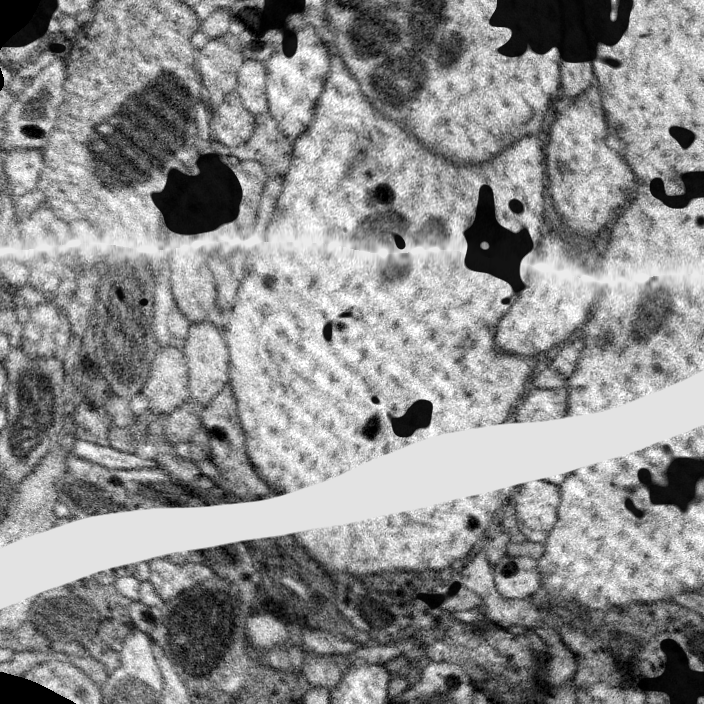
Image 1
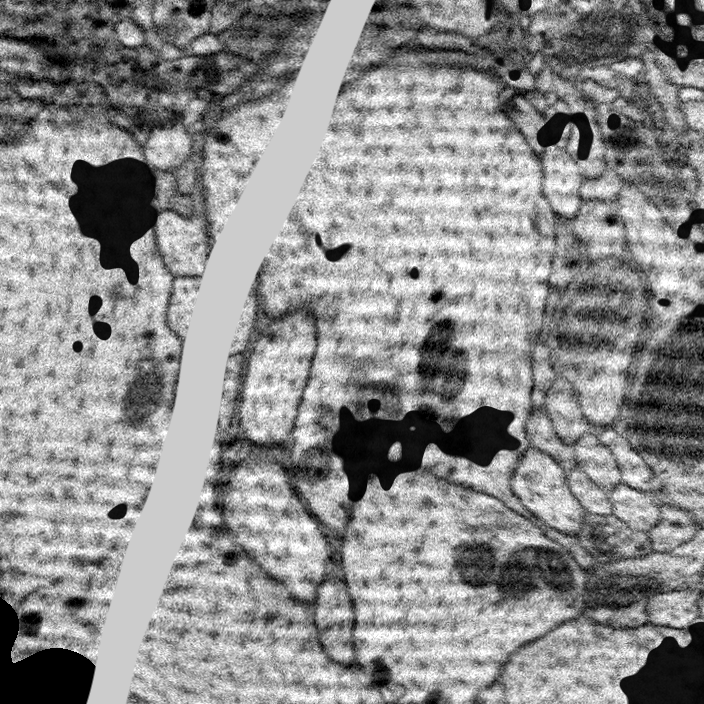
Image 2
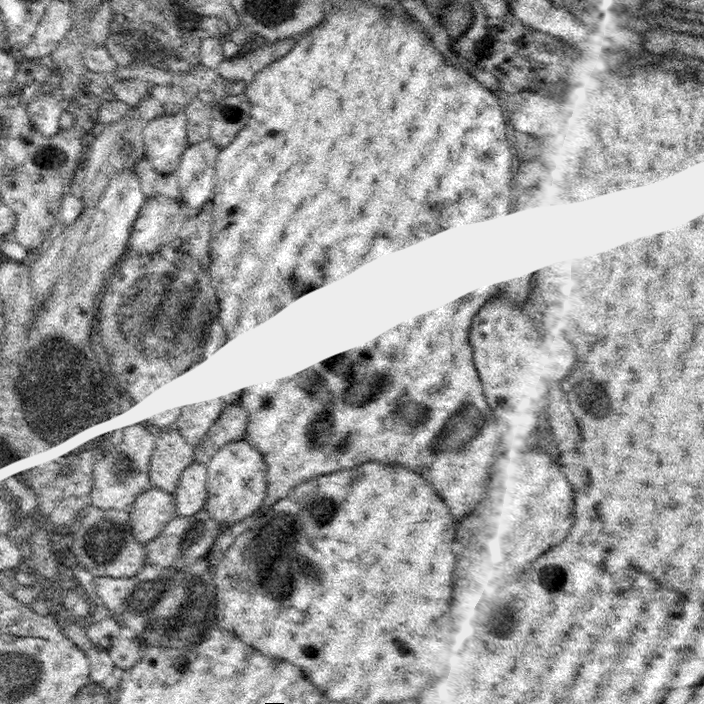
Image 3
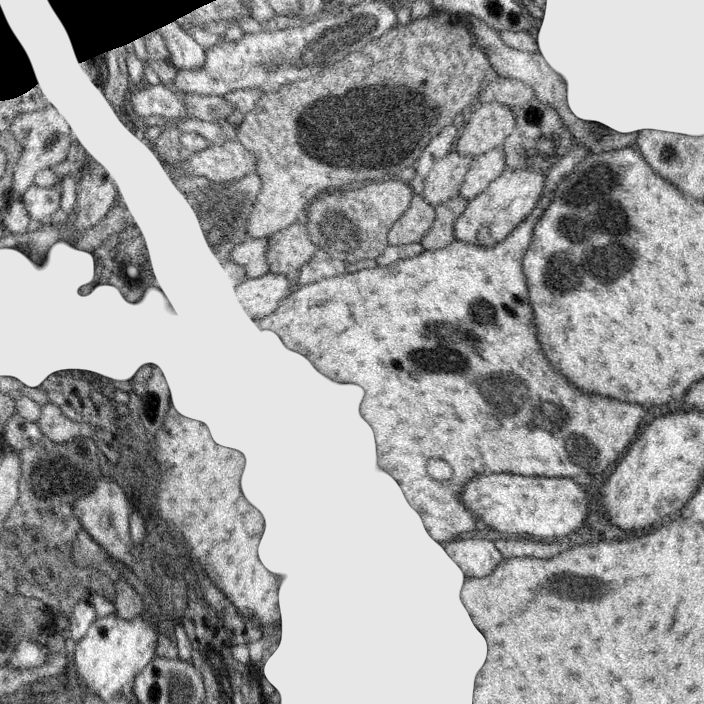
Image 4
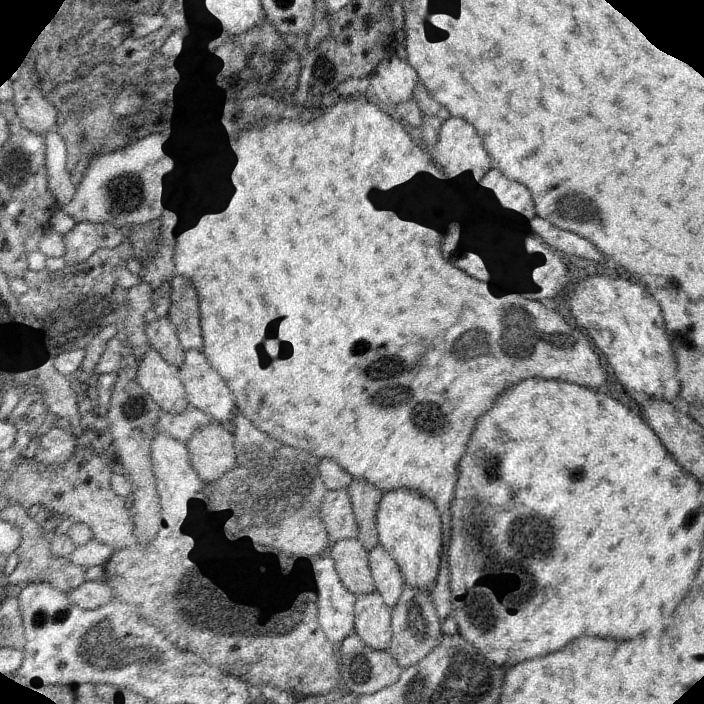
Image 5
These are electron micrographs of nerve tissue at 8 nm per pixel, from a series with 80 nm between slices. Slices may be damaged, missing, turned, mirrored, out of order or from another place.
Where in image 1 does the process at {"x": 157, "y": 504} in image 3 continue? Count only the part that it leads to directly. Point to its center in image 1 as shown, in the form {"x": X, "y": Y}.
{"x": 219, "y": 60}

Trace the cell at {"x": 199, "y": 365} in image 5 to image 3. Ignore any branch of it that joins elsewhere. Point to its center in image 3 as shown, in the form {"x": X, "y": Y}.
{"x": 194, "y": 180}

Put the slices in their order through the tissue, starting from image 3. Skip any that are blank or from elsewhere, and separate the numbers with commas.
3, 5, 2, 4, 1

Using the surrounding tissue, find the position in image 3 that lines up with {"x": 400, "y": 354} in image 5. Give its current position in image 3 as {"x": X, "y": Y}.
{"x": 362, "y": 371}

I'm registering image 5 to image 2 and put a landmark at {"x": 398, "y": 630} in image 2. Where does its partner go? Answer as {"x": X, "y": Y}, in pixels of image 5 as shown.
{"x": 654, "y": 518}

